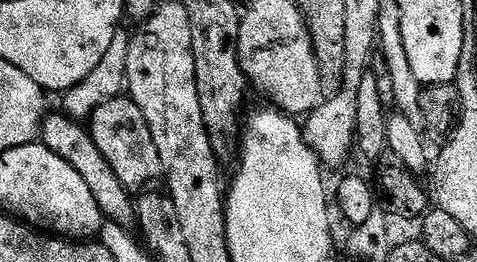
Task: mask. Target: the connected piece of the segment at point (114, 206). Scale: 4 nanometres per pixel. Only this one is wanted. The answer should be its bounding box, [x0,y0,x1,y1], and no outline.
[39,112,136,228]

